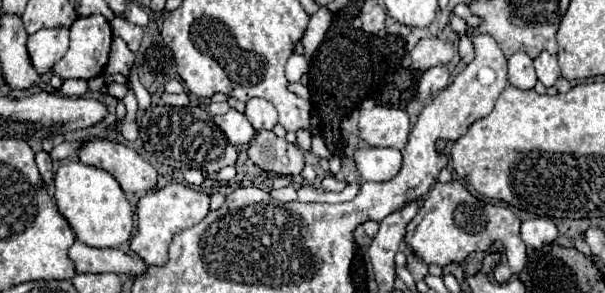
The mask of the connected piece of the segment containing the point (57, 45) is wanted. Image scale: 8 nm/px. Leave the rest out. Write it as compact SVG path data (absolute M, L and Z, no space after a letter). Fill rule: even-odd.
M40 29L38 33L28 37L28 53L32 59L32 65L40 75L52 69L56 61L62 59L62 55L68 49L68 43L64 43L68 35L64 37L64 29ZM62 33L62 35L60 35Z

